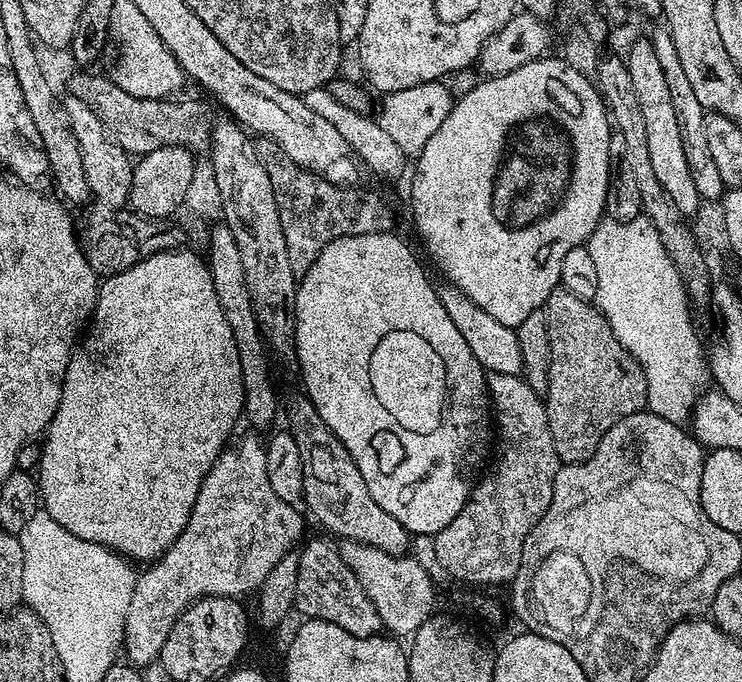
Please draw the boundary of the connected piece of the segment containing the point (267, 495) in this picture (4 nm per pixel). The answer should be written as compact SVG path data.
M248 436L241 442L240 449L232 447L225 447L206 474L182 534L162 553L159 560L149 563L145 567L148 569L136 577L134 598L130 598L130 610L126 612L122 645L127 663L133 666L155 665L159 661L160 651L174 622L190 605L203 600L205 596L244 598L247 592L255 593L266 574L270 574L281 558L301 543L300 535L304 532L301 509L295 504L282 502L282 498L278 498L270 487L270 477L266 474L265 445Z

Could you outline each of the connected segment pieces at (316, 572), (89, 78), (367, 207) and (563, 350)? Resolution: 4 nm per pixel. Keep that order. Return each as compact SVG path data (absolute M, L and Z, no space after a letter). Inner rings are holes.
M331 539L328 540L312 540L299 549L295 611L301 612L301 617L309 620L334 622L334 626L342 626L346 634L354 634L358 638L381 635L380 619L378 610L374 610L374 602L366 598L362 582L358 582L358 578L354 578L354 570L346 566L339 547L335 543L332 545Z
M76 70L68 80L67 95L80 98L98 114L98 122L106 126L110 138L122 146L129 156L139 158L148 152L159 153L161 150L169 148L186 148L193 154L207 153L212 142L213 117L208 117L208 112L204 109L204 104L200 100L176 100L180 98L165 98L162 100L151 100L150 98L134 98L134 94L126 94L122 86L113 82L111 75L95 76L92 70Z
M261 139L258 144L260 161L270 174L270 186L274 186L274 198L278 202L278 214L282 218L282 234L286 234L286 255L290 258L290 270L299 278L314 266L314 258L330 242L343 236L357 236L371 232L390 232L397 226L396 216L386 201L376 192L364 192L359 196L347 187L332 184L323 176L315 176L305 168L299 168L292 160L278 157L273 140Z
M557 286L548 296L546 315L548 318L548 333L550 334L550 366L548 367L548 390L546 393L550 433L553 434L554 448L561 464L581 464L586 462L586 458L590 458L590 454L594 454L594 450L598 450L598 442L606 434L606 430L610 430L610 426L620 424L622 418L643 413L647 409L648 387L646 386L646 374L643 368L639 366L628 368L628 364L630 365L628 353L616 341L616 335L610 330L606 318L600 313L600 309L596 307L593 301L578 298L574 294L570 294L570 290L566 290L563 286Z

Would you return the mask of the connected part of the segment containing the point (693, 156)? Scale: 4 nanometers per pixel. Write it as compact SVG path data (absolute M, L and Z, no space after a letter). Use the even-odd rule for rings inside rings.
M660 26L650 36L654 54L658 54L658 63L662 66L662 75L666 78L666 87L670 90L670 98L674 101L674 114L678 114L678 126L682 130L682 150L686 150L686 162L690 165L690 178L694 178L694 187L698 189L701 201L719 201L726 189L722 177L718 175L718 166L710 154L710 146L706 142L705 110L702 102L694 95L694 89L686 78L682 61L678 59L678 50L674 50L674 42L670 38L667 27Z

